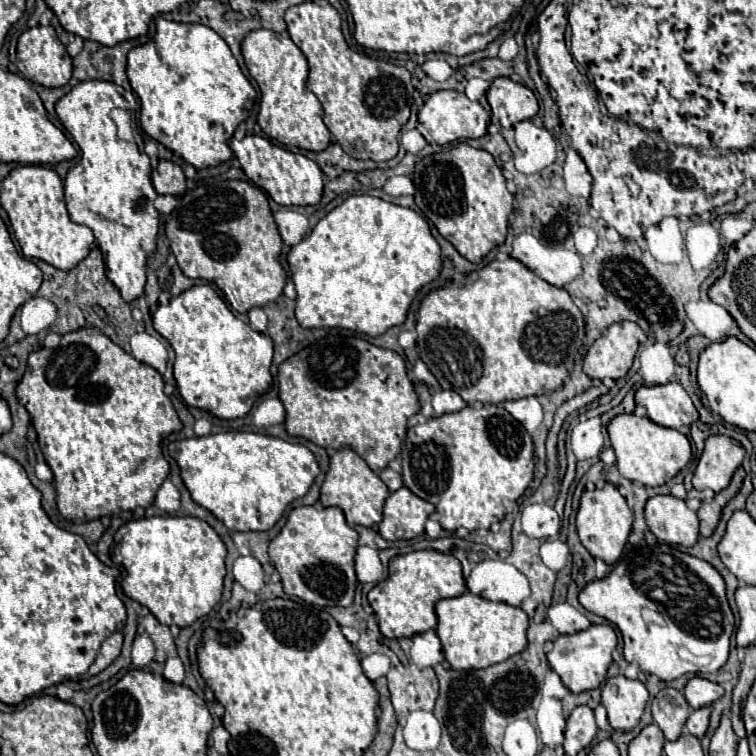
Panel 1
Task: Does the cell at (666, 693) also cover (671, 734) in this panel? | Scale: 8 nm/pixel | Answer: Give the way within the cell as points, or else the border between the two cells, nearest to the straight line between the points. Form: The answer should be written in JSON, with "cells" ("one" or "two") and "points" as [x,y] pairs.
{"cells":"one","points":[[669,714]]}

